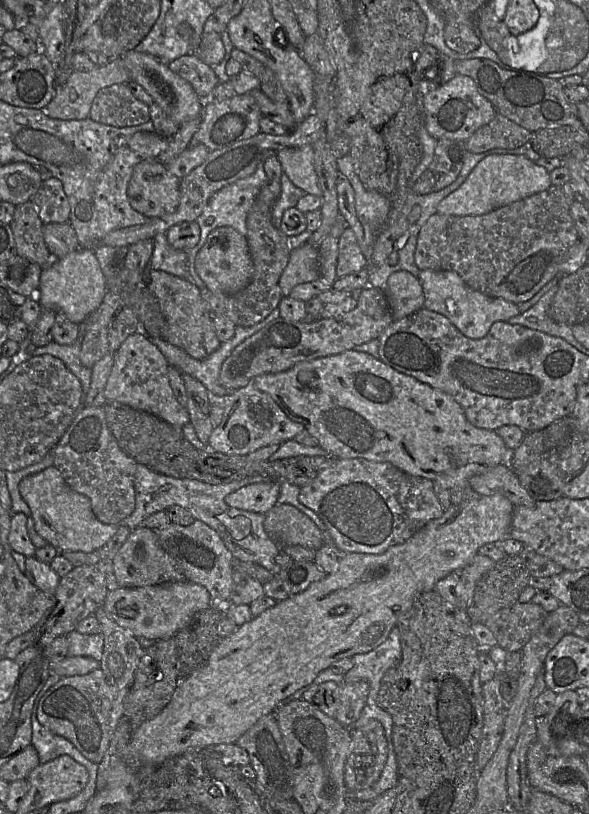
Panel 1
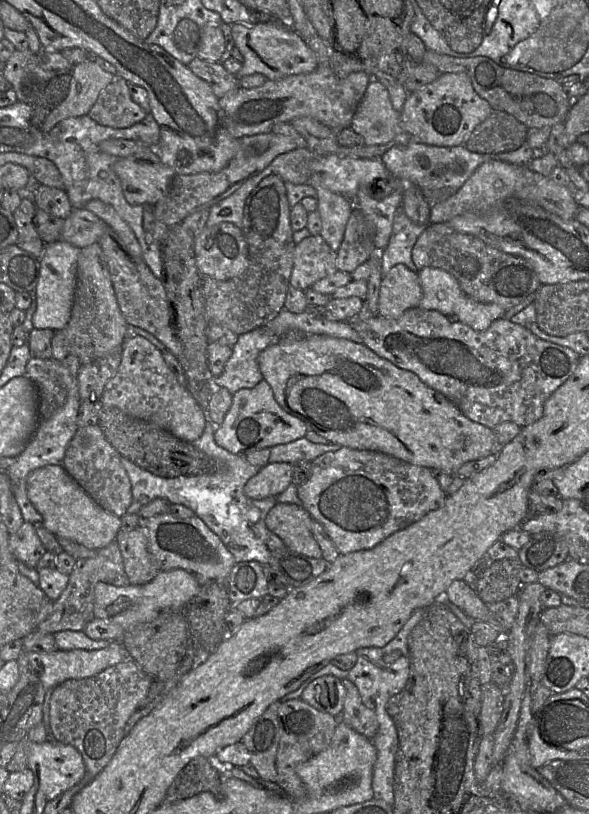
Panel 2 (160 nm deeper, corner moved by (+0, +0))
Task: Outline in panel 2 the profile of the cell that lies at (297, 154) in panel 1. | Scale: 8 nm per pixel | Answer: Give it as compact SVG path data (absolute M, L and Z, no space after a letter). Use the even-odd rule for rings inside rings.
M309 177L306 184L312 185L317 191L317 210L321 217L320 235L337 252L343 241L354 202L322 186L317 178Z

